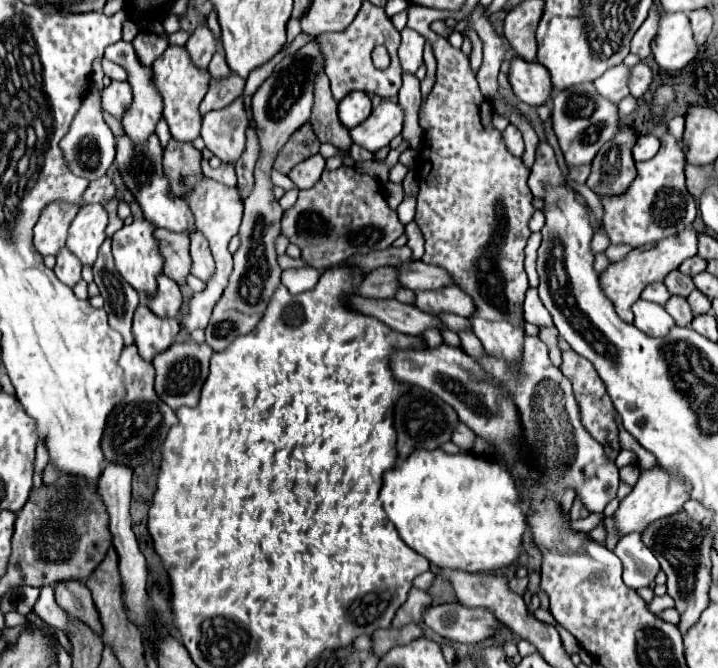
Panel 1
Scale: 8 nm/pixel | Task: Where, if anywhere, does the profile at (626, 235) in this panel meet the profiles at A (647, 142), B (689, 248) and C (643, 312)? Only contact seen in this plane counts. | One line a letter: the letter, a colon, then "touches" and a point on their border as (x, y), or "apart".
A: touches (656, 152)
B: touches (661, 239)
C: apart

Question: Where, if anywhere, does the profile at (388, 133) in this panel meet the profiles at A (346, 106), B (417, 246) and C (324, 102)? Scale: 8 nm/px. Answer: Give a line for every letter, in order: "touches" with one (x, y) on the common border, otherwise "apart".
A: touches (363, 119)
B: apart
C: touches (350, 136)

